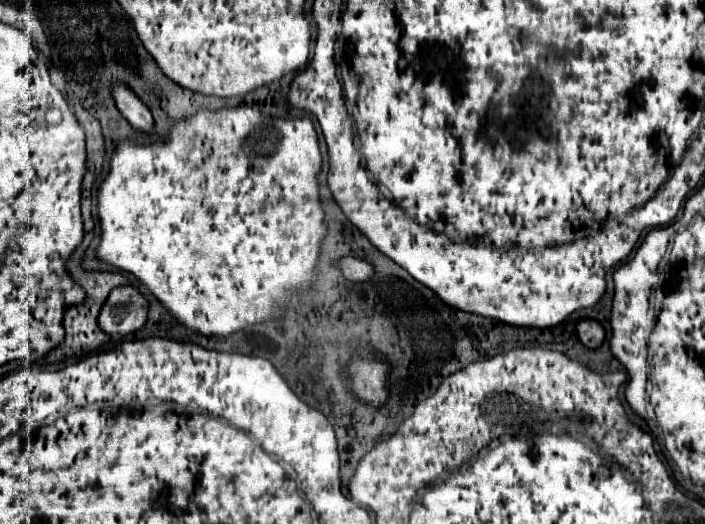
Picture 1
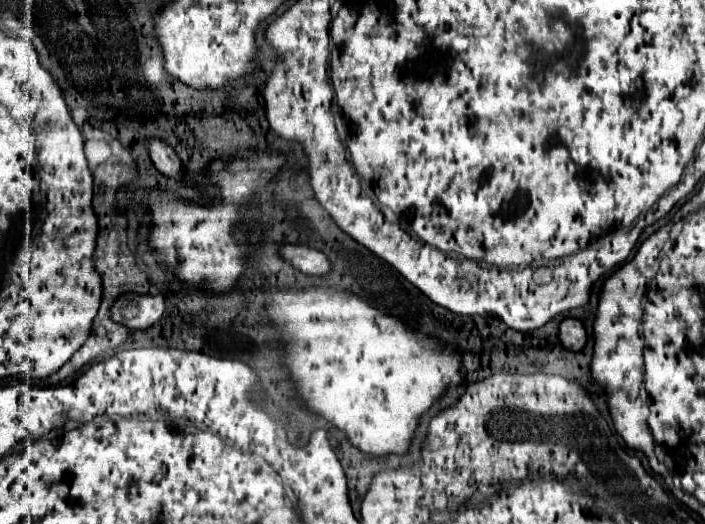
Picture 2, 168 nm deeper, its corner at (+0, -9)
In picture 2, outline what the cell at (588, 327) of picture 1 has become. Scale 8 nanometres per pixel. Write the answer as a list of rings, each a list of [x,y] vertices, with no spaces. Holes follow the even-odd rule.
[[[567,318],[559,326],[559,338],[567,350],[581,352],[587,344],[587,332],[577,318]]]

